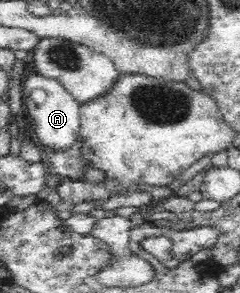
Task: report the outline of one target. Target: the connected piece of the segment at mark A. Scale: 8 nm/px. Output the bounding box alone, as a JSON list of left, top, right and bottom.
[21,73,81,149]

